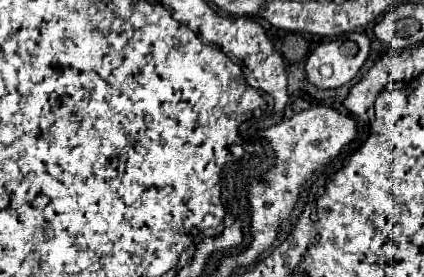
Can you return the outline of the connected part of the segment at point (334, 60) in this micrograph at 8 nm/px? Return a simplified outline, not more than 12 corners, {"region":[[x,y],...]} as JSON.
{"region":[[364,33],[320,43],[306,59],[318,89],[356,77],[370,53]]}

